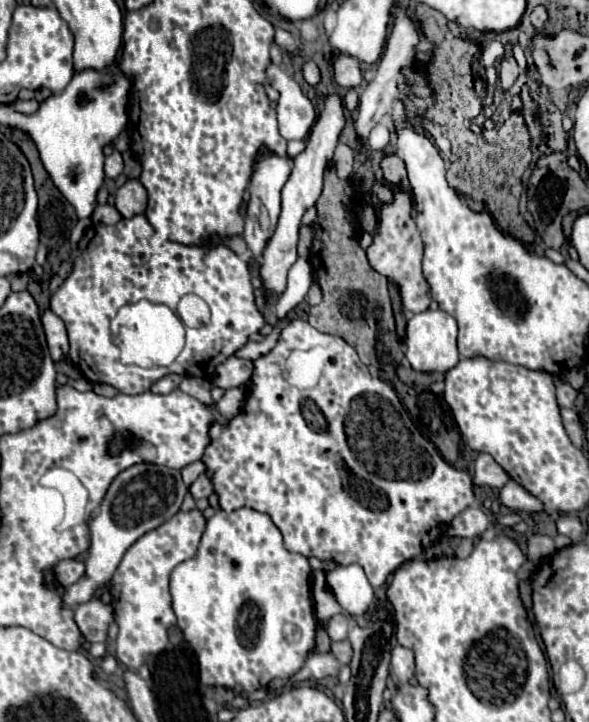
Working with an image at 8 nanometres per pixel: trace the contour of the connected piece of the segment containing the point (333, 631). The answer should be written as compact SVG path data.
M344 615L332 617L328 621L328 627L326 627L326 633L328 633L330 641L344 641L346 635L348 635L348 625L350 625L350 621Z

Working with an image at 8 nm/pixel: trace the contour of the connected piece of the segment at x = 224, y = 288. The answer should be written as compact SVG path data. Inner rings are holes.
M146 215L120 219L116 225L98 223L88 227L84 237L78 241L78 245L70 253L72 273L64 279L64 283L58 287L58 291L52 295L52 301L50 301L50 309L66 325L68 339L70 339L70 353L68 353L70 361L80 369L80 373L90 383L108 383L126 395L148 391L152 383L156 383L160 377L168 373L176 373L182 377L212 379L216 373L216 365L232 357L238 349L242 349L248 343L250 333L258 333L266 325L264 315L260 313L254 301L254 287L250 281L248 263L240 259L232 249L224 245L214 245L210 241L204 241L202 245L182 245L182 243L152 245L152 235L154 235L154 227L146 219ZM188 293L194 293L208 303L212 311L212 321L196 329L186 327L186 347L182 349L178 359L170 367L154 367L154 369L122 365L118 345L106 335L106 325L110 325L110 319L116 317L116 311L140 299L164 301L164 305L168 305L170 309L176 309L180 297Z

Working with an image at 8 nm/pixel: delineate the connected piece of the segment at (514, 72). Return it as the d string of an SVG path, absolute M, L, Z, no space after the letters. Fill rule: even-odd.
M508 51L508 53L506 53L506 57L504 57L504 59L502 59L502 63L500 63L500 83L502 83L504 91L506 91L506 89L510 89L510 87L516 83L518 75L520 75L520 71L518 71L516 59L514 59L514 55Z

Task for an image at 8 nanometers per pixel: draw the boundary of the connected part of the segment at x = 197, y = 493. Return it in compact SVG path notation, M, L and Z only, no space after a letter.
M202 473L202 475L190 485L190 493L194 495L194 499L210 497L210 495L214 493L214 483L212 483L212 479L210 479L206 473Z

